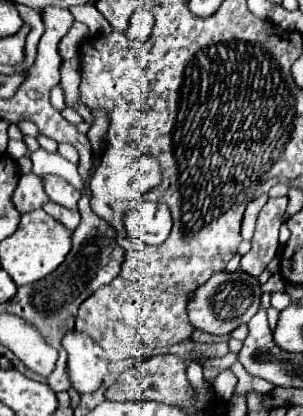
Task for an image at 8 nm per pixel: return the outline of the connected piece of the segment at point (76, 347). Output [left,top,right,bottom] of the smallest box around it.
[62,330,108,394]

